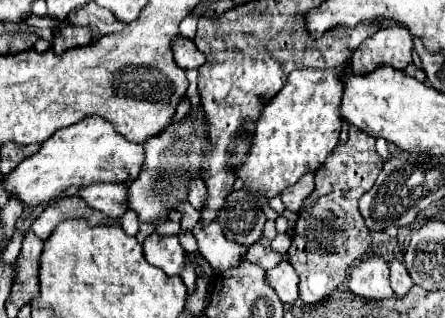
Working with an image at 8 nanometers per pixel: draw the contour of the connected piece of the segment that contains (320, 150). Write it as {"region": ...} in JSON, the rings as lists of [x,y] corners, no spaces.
{"region":[[[346,66],[328,68],[328,70],[294,70],[286,82],[286,86],[274,96],[274,100],[264,106],[260,120],[254,124],[254,136],[252,136],[252,148],[246,156],[246,162],[242,168],[238,168],[238,178],[252,190],[258,190],[266,198],[278,196],[284,188],[296,184],[306,172],[316,172],[326,156],[336,148],[338,136],[340,136],[340,98],[344,92],[344,76]]]}

